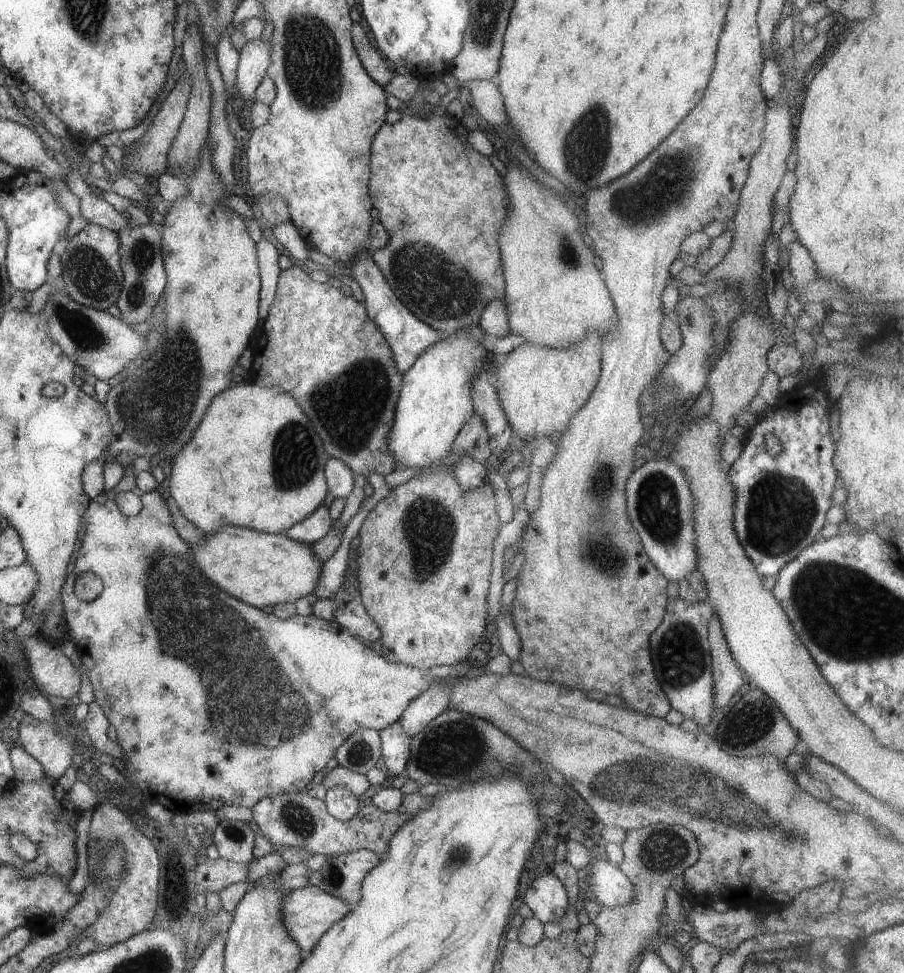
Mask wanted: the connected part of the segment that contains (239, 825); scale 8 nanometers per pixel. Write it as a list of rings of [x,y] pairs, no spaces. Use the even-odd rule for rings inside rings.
[[[224,819],[219,821],[213,831],[211,843],[215,845],[218,856],[234,863],[249,863],[254,856],[255,834],[245,821]]]

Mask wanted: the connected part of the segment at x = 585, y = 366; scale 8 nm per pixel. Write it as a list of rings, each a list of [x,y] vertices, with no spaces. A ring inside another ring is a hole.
[[[588,331],[581,342],[568,349],[525,342],[509,352],[506,361],[491,369],[491,376],[501,410],[512,432],[526,442],[539,435],[556,439],[595,388],[601,359],[602,338],[594,331]]]

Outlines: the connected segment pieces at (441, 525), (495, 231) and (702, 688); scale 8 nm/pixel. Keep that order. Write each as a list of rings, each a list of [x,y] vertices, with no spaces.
[[[439,469],[428,475],[421,474],[418,477],[411,477],[407,482],[388,489],[387,496],[379,500],[365,516],[356,534],[359,536],[359,545],[356,549],[358,551],[356,560],[358,563],[358,587],[361,604],[365,612],[370,615],[373,622],[376,622],[380,630],[381,656],[385,660],[425,671],[432,666],[455,665],[462,660],[467,660],[469,655],[472,654],[471,650],[480,645],[480,638],[486,626],[485,596],[487,596],[491,572],[491,547],[500,527],[500,520],[495,506],[494,492],[486,483],[486,480],[483,480],[482,485],[464,491],[455,480],[451,469]]]
[[[443,114],[440,117],[430,116],[422,119],[416,115],[402,115],[393,124],[385,121],[374,134],[370,144],[368,193],[372,202],[373,215],[380,222],[388,236],[388,242],[371,254],[372,261],[378,266],[388,287],[393,291],[397,300],[422,323],[442,332],[444,335],[459,335],[466,329],[478,324],[482,310],[491,301],[501,301],[504,298],[504,270],[500,255],[498,236],[504,224],[507,202],[506,190],[502,178],[489,164],[489,160],[479,153],[475,153],[466,141],[465,128],[461,121],[451,115]]]
[[[681,597],[668,598],[659,626],[649,636],[650,659],[654,675],[670,702],[684,719],[693,720],[699,729],[709,725],[713,696],[712,660],[708,643],[708,622],[713,614],[708,600],[687,604]]]

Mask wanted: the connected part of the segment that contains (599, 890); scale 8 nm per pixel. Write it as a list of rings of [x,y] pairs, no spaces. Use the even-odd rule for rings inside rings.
[[[594,860],[583,873],[587,883],[589,882],[589,891],[595,896],[593,900],[601,907],[623,906],[634,899],[634,888],[630,880],[613,863],[607,860]]]

